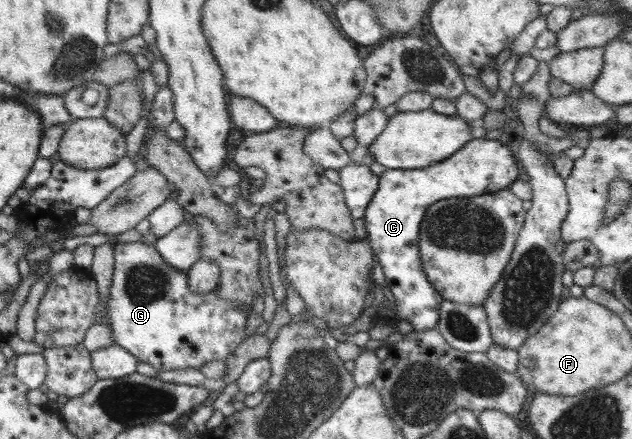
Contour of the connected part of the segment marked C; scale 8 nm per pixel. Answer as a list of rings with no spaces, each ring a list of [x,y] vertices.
[[[474,138],[468,141],[457,153],[441,162],[430,164],[428,169],[386,169],[379,177],[378,189],[372,196],[364,214],[364,227],[368,234],[373,255],[378,257],[387,286],[390,287],[395,297],[394,309],[398,320],[408,321],[414,330],[428,331],[435,329],[440,313],[440,303],[443,297],[430,285],[424,273],[422,259],[418,249],[419,226],[426,210],[436,201],[448,199],[448,197],[474,197],[484,193],[496,193],[500,189],[506,189],[518,180],[520,168],[517,158],[512,155],[509,147],[498,140],[487,138]]]

